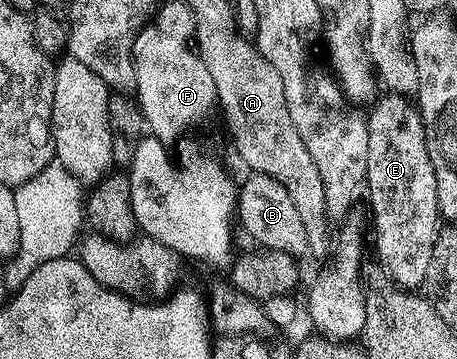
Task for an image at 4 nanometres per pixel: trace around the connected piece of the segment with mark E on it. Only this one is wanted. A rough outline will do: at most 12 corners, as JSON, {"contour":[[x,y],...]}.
{"contour":[[403,96],[367,114],[377,258],[416,291],[439,231],[425,126]]}

